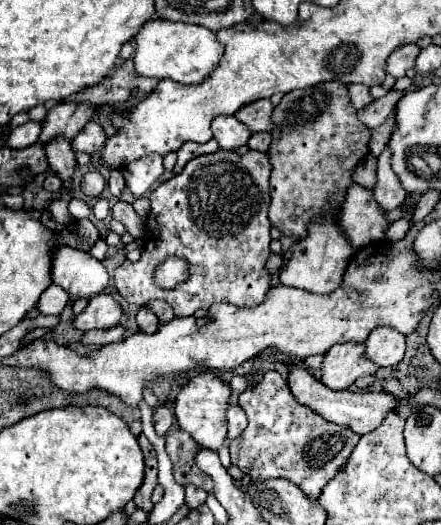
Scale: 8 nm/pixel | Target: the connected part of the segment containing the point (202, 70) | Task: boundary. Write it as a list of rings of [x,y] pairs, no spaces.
[[[151,19],[147,21],[135,37],[135,69],[145,77],[159,77],[159,79],[173,79],[183,85],[201,83],[203,77],[209,77],[211,69],[217,67],[219,59],[223,57],[223,45],[217,35],[201,25],[189,23],[175,23],[167,19]]]

